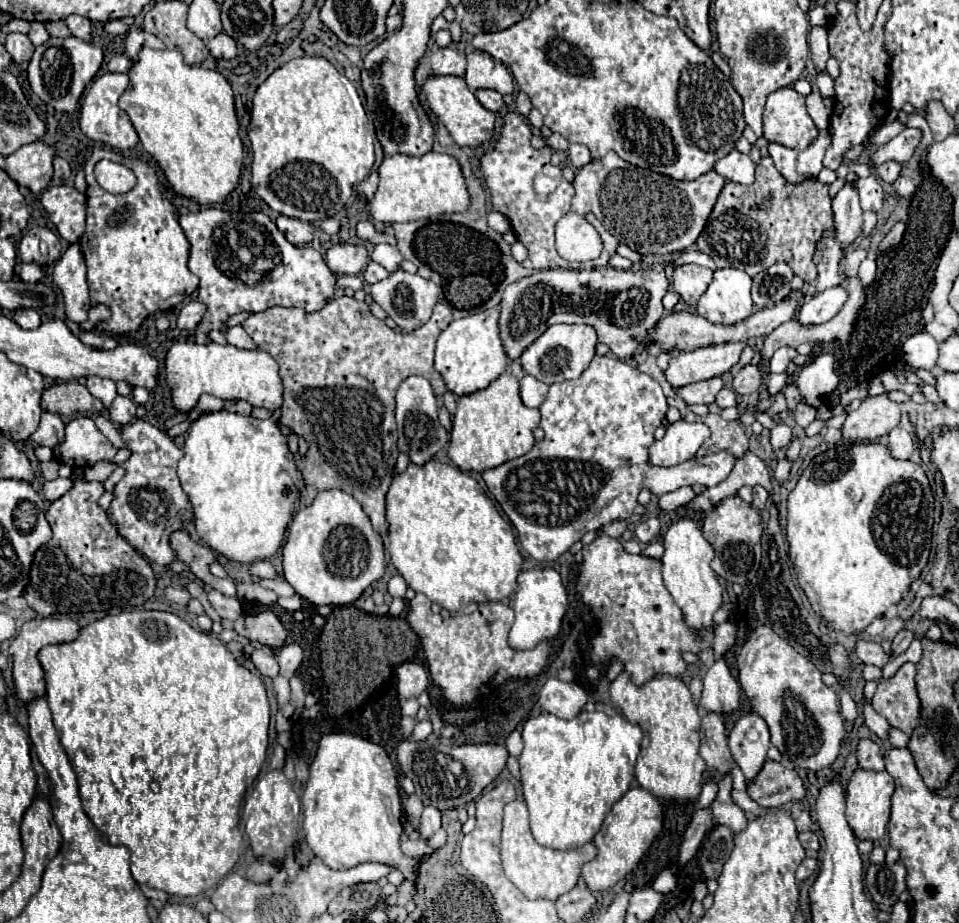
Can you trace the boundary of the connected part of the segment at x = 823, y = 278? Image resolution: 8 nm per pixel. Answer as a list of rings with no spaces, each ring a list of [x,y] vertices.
[[[831,228],[821,238],[821,244],[817,244],[817,256],[815,256],[815,264],[819,270],[817,284],[815,284],[817,292],[823,292],[841,282],[839,280],[839,262],[841,262],[841,248],[837,248],[837,240],[835,240],[833,228]]]

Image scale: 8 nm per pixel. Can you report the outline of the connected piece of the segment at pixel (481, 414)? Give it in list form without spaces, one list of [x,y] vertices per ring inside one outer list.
[[[505,372],[487,388],[457,398],[457,410],[451,418],[451,440],[447,456],[463,472],[485,472],[513,458],[527,454],[533,444],[533,430],[539,426],[539,410],[525,408],[519,398],[519,382]]]

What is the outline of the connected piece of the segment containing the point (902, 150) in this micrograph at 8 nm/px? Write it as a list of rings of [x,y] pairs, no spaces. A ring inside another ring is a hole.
[[[905,128],[891,142],[887,142],[885,146],[881,146],[875,152],[869,154],[869,166],[877,168],[877,166],[881,166],[883,162],[889,162],[889,160],[895,160],[895,162],[903,164],[913,156],[919,142],[921,142],[921,130]]]

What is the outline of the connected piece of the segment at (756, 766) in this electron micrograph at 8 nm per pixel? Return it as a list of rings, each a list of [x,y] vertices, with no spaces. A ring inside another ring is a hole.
[[[749,714],[737,720],[729,734],[731,754],[747,780],[753,780],[753,776],[757,776],[761,770],[761,764],[767,760],[769,746],[771,742],[767,724],[757,714]]]

